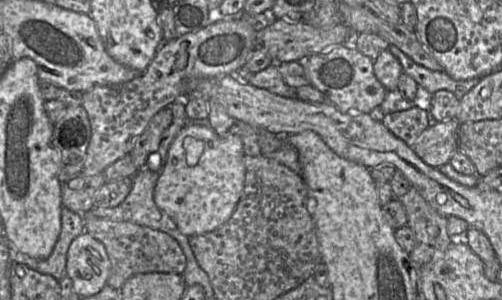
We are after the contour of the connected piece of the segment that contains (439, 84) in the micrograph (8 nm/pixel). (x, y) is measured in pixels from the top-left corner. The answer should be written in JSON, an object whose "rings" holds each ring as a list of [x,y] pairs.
{"rings":[[[390,45],[389,51],[399,59],[403,71],[414,78],[431,96],[438,90],[449,90],[461,99],[481,79],[456,80],[444,71],[430,70],[414,62],[395,45]]]}

